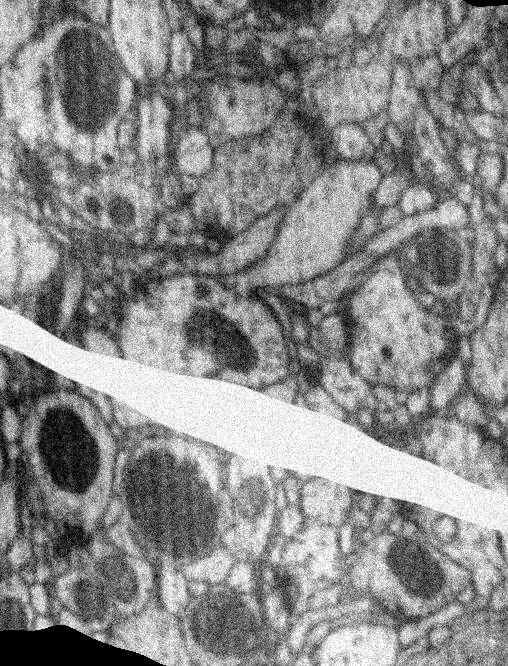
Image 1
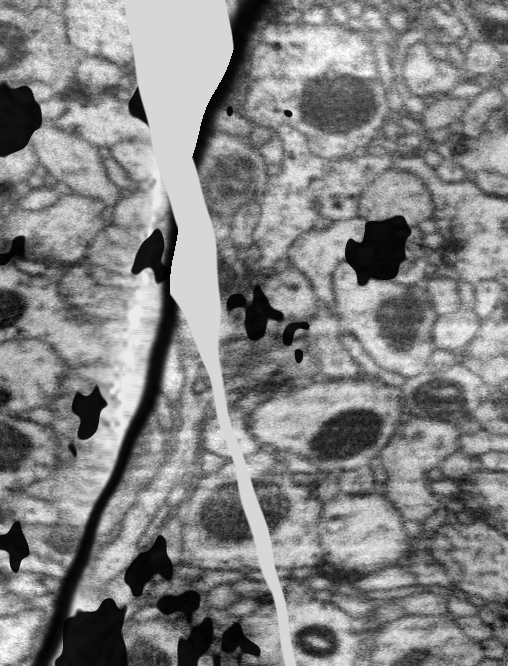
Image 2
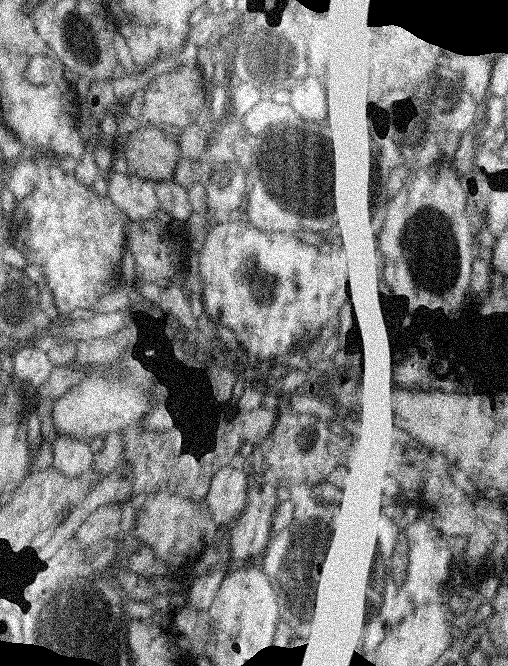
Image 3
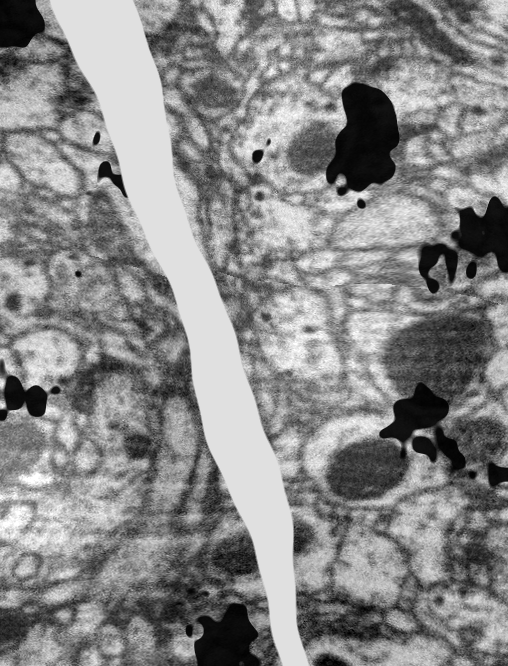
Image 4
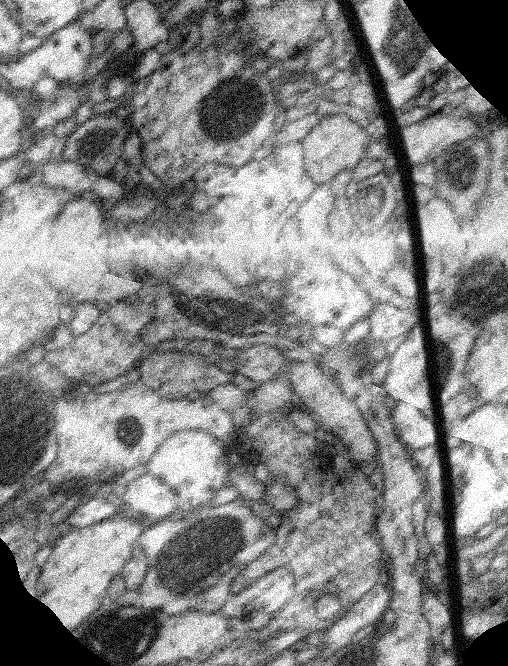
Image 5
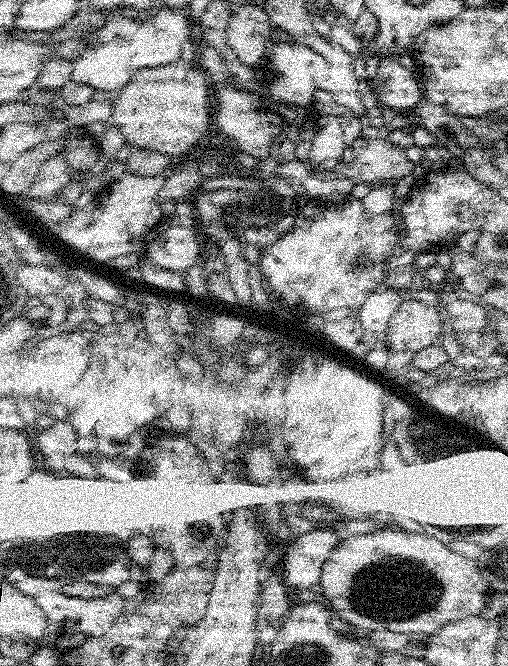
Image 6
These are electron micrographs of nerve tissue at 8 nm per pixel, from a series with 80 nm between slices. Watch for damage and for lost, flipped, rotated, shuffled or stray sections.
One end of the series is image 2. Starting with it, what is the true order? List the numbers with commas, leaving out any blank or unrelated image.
2, 5, 4, 6, 3, 1

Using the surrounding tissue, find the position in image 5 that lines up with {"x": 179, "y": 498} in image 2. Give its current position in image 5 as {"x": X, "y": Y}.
{"x": 418, "y": 506}

